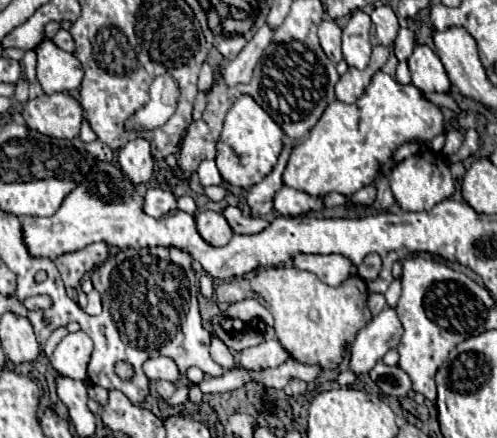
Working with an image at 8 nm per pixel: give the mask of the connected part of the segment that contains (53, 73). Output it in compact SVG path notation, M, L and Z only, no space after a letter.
M45 38L37 48L37 80L47 94L77 90L83 80L81 62Z

